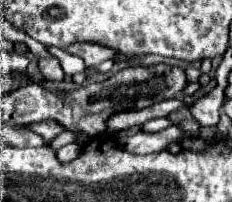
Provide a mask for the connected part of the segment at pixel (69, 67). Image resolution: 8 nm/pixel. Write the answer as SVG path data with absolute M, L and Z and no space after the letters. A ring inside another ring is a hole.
M47 47L47 49L52 55L56 55L56 57L60 59L61 67L64 69L66 75L74 75L74 73L86 69L86 65L82 63L80 57L70 55L70 53L66 53L66 51L58 49L57 47Z

